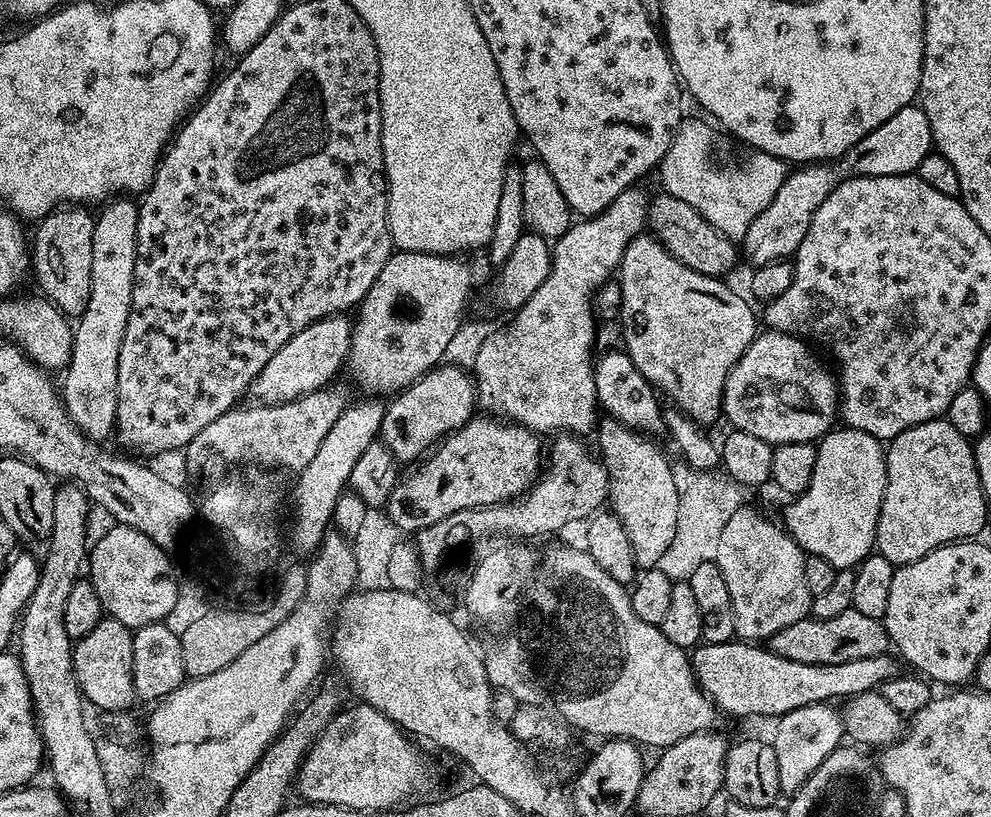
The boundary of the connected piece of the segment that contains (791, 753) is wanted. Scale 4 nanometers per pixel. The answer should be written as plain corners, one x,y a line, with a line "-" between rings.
831,703
802,706
798,710
790,710
775,721
776,733
770,736
770,743
778,758
778,782
781,793
797,792
802,782
806,782
806,778
810,778
810,774
814,774
814,770
818,770
818,766
826,762
828,755
841,747
845,739
844,723
840,712
832,707

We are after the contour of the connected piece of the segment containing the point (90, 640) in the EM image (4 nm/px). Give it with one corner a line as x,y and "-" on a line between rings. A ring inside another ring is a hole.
101,618
98,626
90,630
81,640
75,641
72,649
72,673
76,675
76,684
80,688
80,694
89,705
92,704
100,712
122,711
133,707
132,700
137,699
134,690
134,642
132,641
133,629
128,628
122,622
111,618

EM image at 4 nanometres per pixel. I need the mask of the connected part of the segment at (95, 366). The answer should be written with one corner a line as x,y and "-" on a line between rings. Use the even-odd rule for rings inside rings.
112,198
101,208
104,209
100,213
97,211
94,216
96,225
92,239
94,262
90,262
90,298
86,302
86,310
75,321
70,362
62,372
64,409
68,411
68,417
72,419
74,426
89,440
97,442
104,442
107,436
111,437
116,427
118,350
122,350
122,334
126,334
126,322
130,318
130,302
134,290
136,235
138,234
138,214
140,213
137,201
132,198

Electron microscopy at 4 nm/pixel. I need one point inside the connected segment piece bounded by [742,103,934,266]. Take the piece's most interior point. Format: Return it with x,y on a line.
896,147

